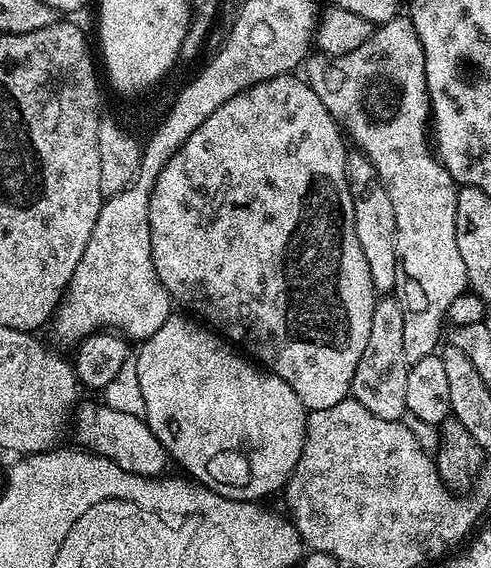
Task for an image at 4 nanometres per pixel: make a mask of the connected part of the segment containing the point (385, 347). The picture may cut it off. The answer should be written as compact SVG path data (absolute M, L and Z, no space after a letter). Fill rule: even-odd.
M386 294L374 301L372 330L368 330L368 346L356 362L356 374L352 374L350 396L360 406L372 410L380 418L402 420L407 415L404 402L410 365L404 358L404 310L402 303L393 295Z

